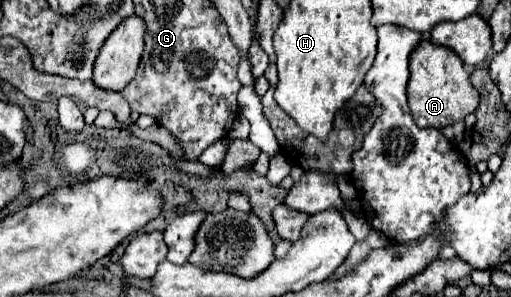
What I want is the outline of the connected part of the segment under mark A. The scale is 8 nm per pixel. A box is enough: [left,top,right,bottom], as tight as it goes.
[406,38,480,130]

